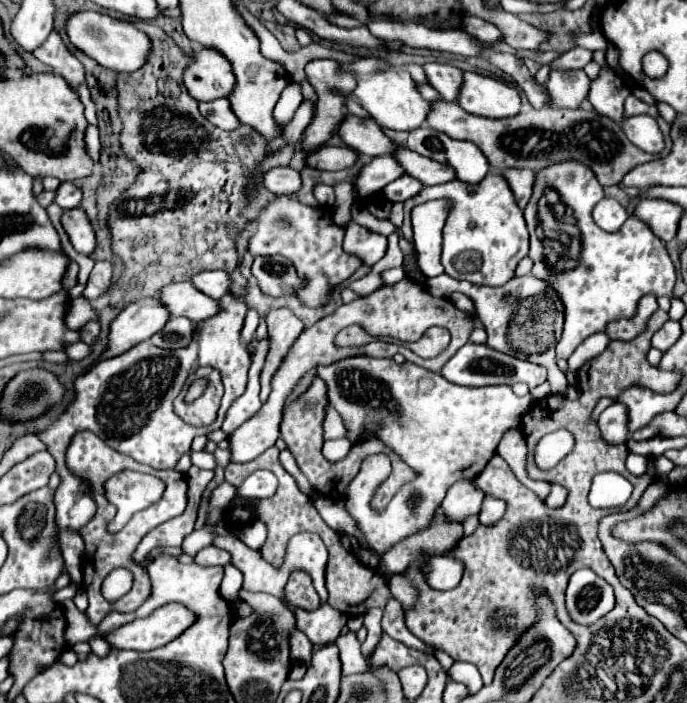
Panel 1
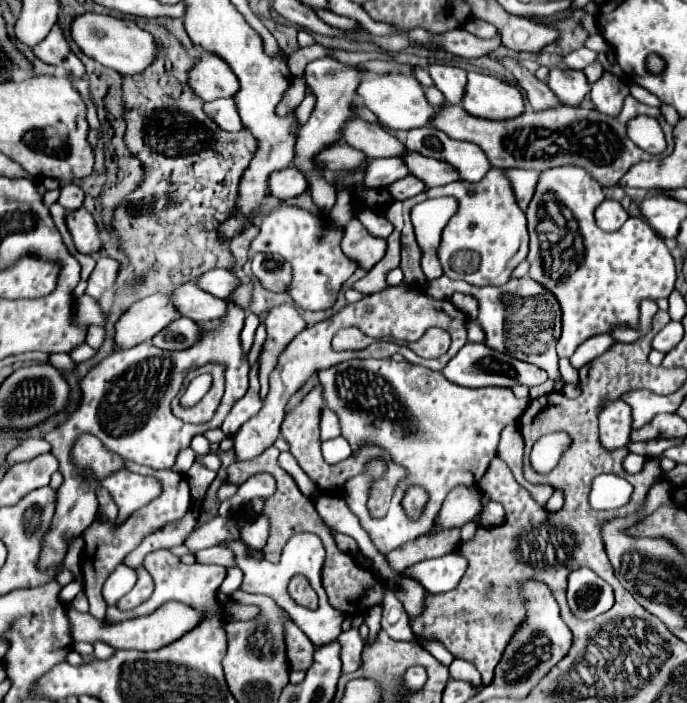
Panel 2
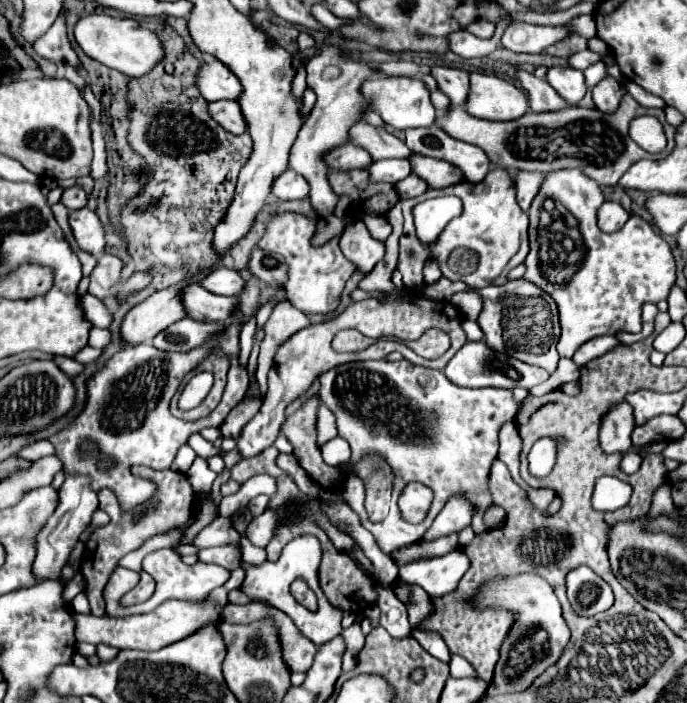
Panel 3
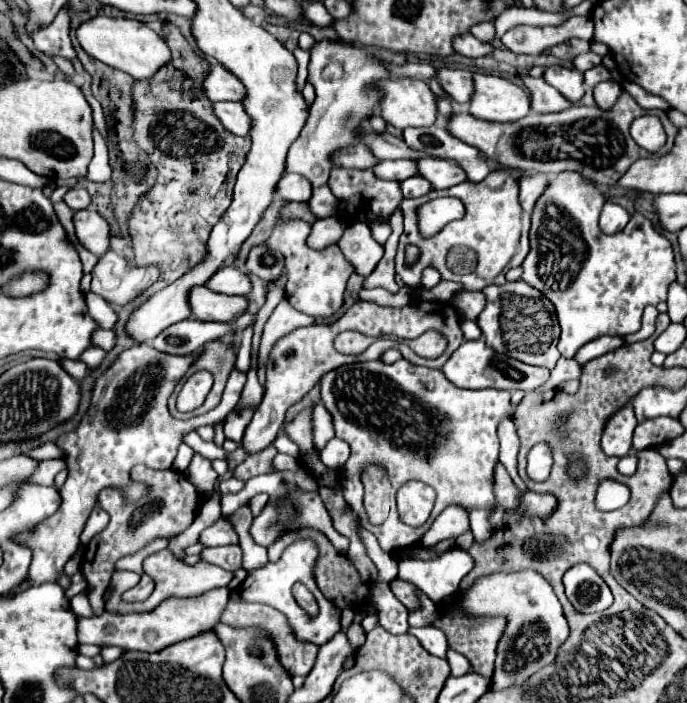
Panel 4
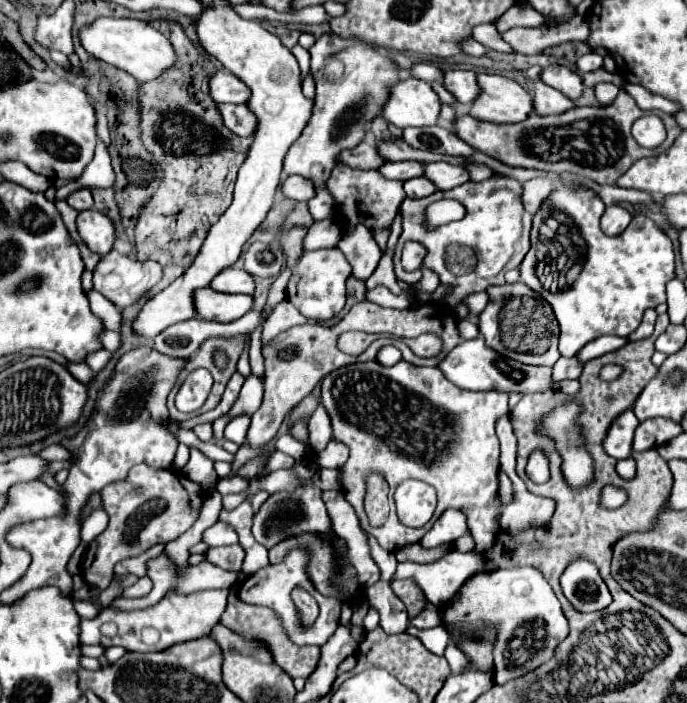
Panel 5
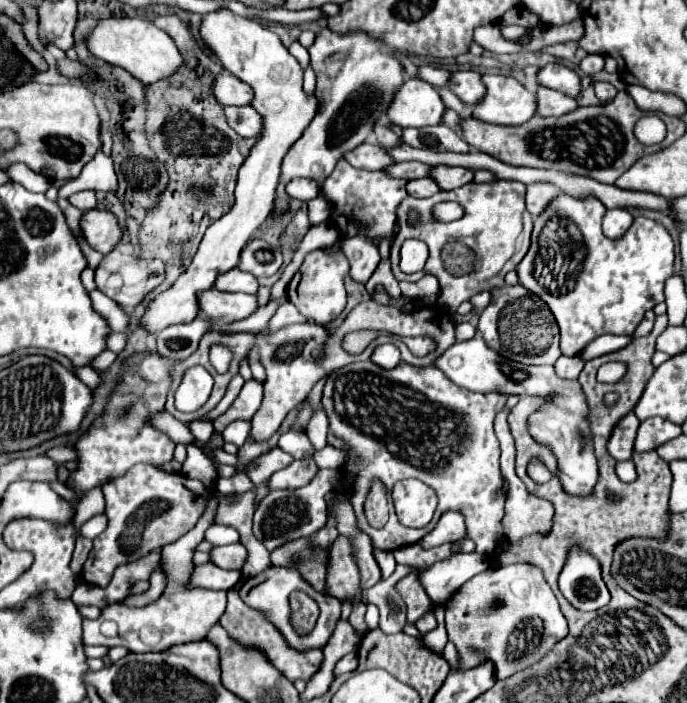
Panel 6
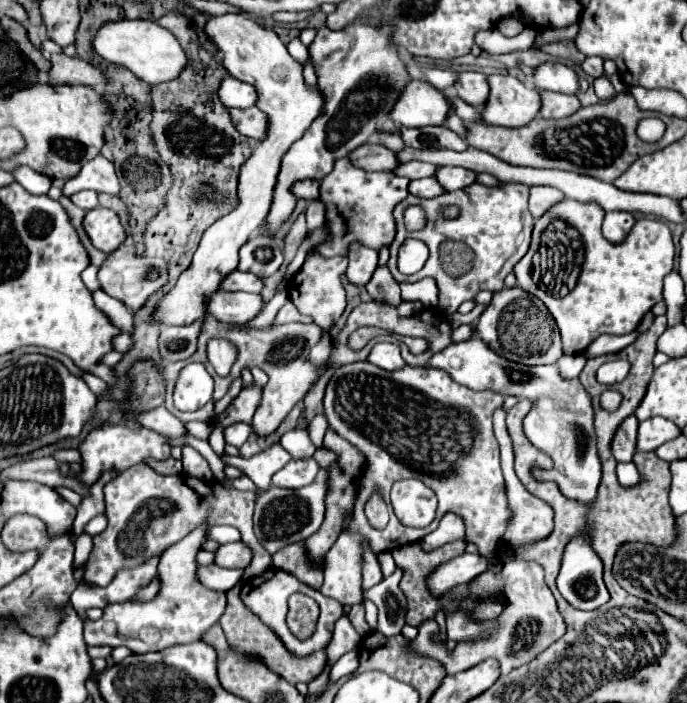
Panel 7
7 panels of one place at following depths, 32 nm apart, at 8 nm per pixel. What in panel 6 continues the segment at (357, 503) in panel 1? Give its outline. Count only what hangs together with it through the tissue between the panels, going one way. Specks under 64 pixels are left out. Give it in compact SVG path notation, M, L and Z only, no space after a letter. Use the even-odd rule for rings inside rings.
M354 362L334 370L324 386L322 404L330 422L330 432L350 444L354 458L346 466L346 476L354 488L352 506L356 526L368 534L378 550L396 550L418 542L434 530L440 516L456 510L466 520L468 538L474 540L476 552L490 556L502 540L504 528L504 480L500 472L500 448L492 428L496 412L506 404L506 396L498 392L472 392L456 386L438 368L416 368L400 364L400 368L384 370L372 362ZM372 478L378 478L386 490L404 478L424 480L438 494L438 510L426 528L406 528L398 522L394 510L382 530L368 524L364 516L364 500Z

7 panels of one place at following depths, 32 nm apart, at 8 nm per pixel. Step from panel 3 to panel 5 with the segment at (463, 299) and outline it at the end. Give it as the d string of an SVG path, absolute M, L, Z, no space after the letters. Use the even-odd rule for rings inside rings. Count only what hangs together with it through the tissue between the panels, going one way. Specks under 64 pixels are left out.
M484 291L467 296L463 303L468 306L468 317L478 316L486 307L488 299L488 294Z

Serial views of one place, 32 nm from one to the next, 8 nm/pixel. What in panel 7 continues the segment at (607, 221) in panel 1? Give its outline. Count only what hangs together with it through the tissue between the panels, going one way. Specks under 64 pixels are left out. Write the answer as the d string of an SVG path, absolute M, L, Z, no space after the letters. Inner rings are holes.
M608 212L604 216L604 226L602 226L604 238L608 242L612 242L612 244L624 242L624 238L632 230L634 222L636 220L634 220L634 216L630 212Z

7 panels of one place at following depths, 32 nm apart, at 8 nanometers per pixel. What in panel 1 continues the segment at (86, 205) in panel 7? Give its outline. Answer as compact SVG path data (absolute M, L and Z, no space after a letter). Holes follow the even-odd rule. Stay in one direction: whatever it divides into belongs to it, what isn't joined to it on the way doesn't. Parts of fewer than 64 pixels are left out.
M64 182L64 184L60 184L54 202L58 206L62 206L64 210L72 210L72 208L80 206L80 200L82 200L82 190L78 190L72 182Z

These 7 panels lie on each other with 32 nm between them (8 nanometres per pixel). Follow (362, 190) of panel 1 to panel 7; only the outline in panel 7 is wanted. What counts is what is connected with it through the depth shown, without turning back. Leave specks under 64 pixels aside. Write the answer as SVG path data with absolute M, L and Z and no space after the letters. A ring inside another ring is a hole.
M406 162L406 164L400 164L400 168L396 168L396 176L404 176L404 178L410 178L410 180L416 180L416 178L432 178L436 174L438 166L436 164L426 164L426 162Z

